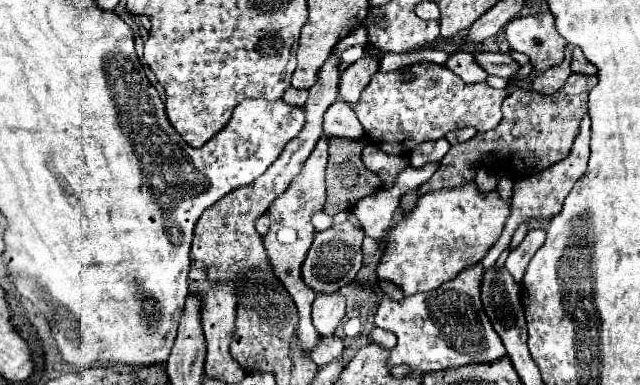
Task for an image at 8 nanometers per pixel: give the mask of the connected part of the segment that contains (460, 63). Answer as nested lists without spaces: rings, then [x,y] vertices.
[[[466,51],[450,55],[446,59],[444,67],[454,71],[464,83],[480,83],[480,81],[486,81],[486,77],[488,77],[488,73],[482,67],[478,67],[476,55],[474,53],[466,53]]]

